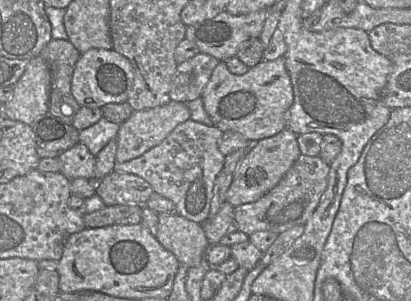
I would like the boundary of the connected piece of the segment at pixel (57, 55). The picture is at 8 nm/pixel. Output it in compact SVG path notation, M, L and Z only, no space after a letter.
M51 39L39 54L51 72L49 114L72 124L80 105L71 93L71 80L75 64L81 53L67 39Z

